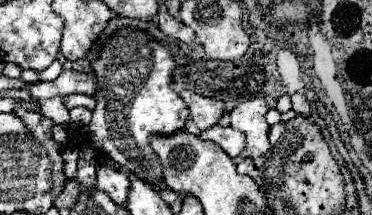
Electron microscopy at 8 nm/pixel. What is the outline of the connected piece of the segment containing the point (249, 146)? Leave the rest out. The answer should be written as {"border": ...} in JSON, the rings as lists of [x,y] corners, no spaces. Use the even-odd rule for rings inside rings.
{"border":[[[254,97],[248,101],[242,101],[230,111],[230,127],[242,131],[246,135],[246,151],[244,157],[260,157],[270,149],[268,143],[268,123],[266,115],[268,105],[262,97]]]}

